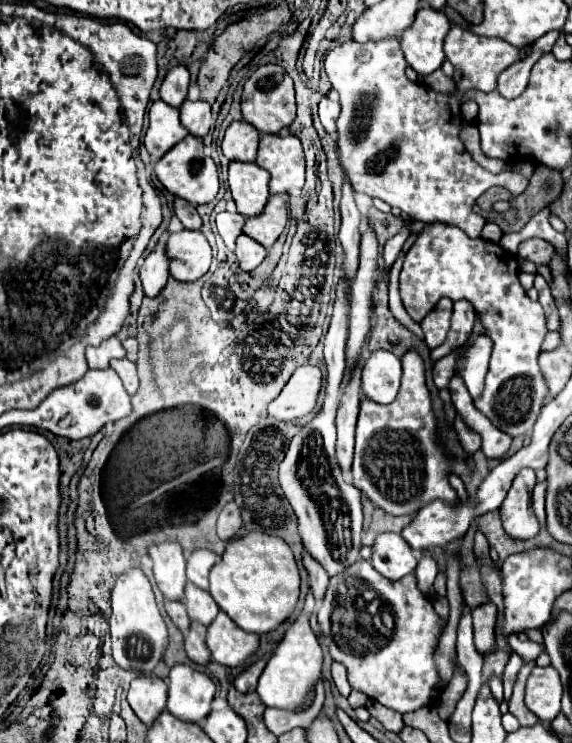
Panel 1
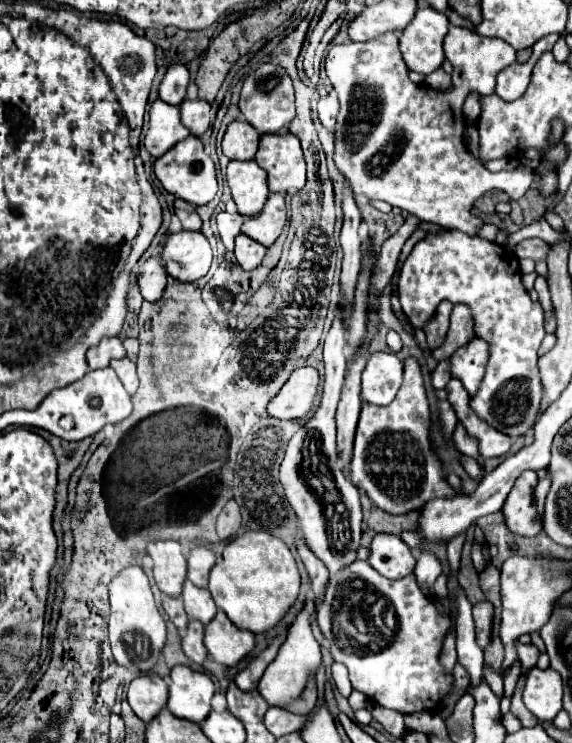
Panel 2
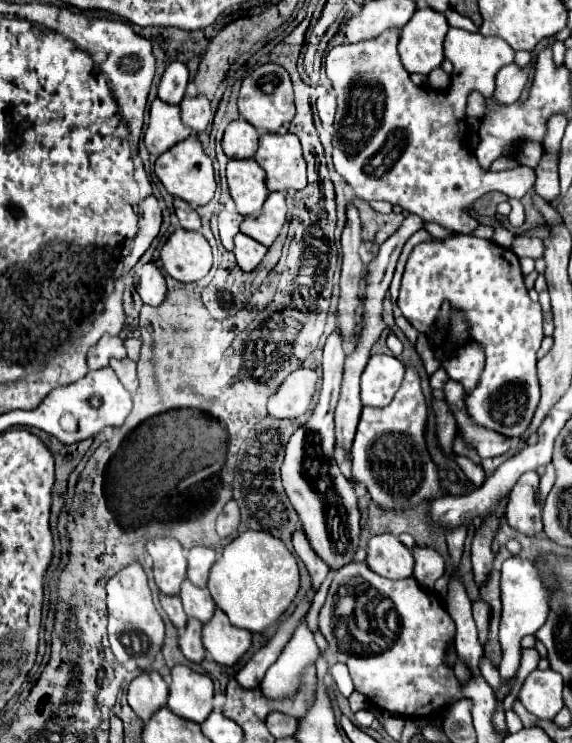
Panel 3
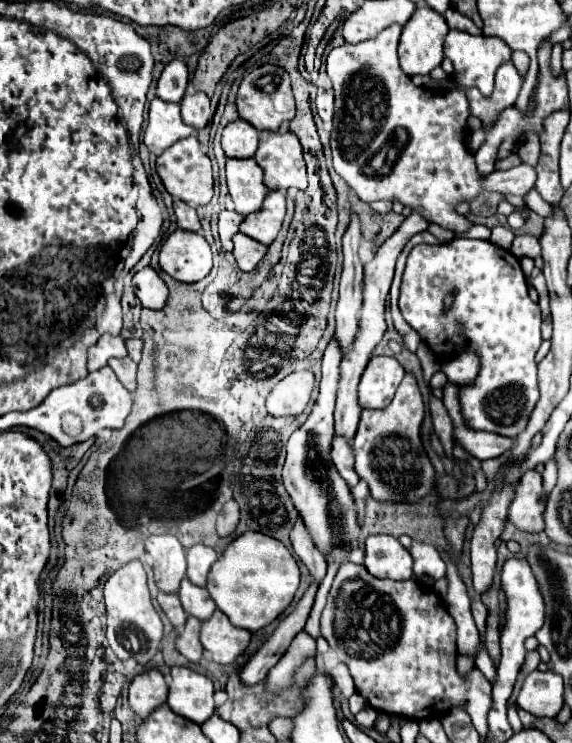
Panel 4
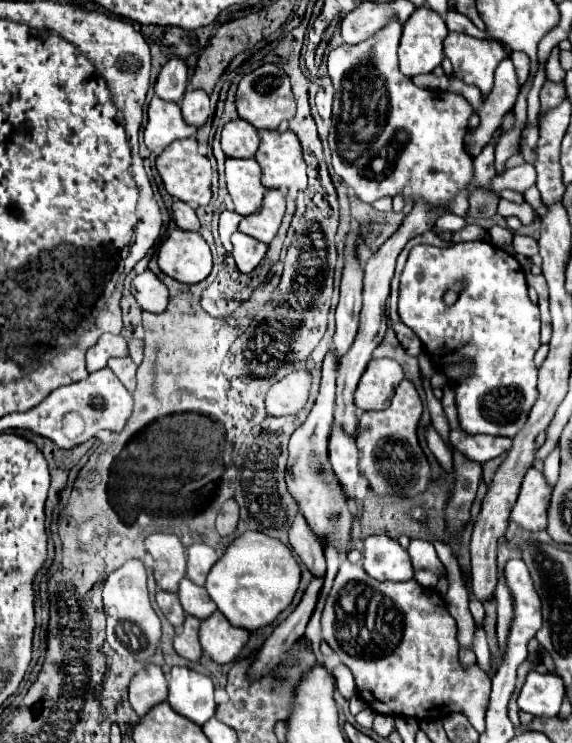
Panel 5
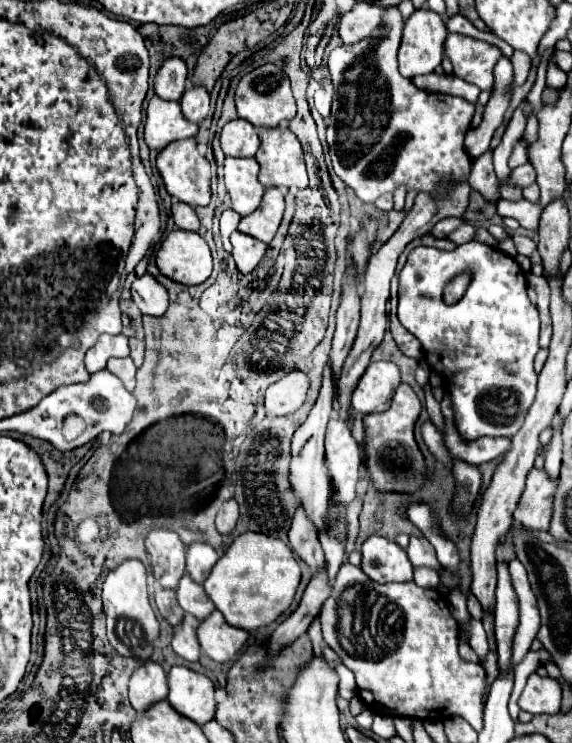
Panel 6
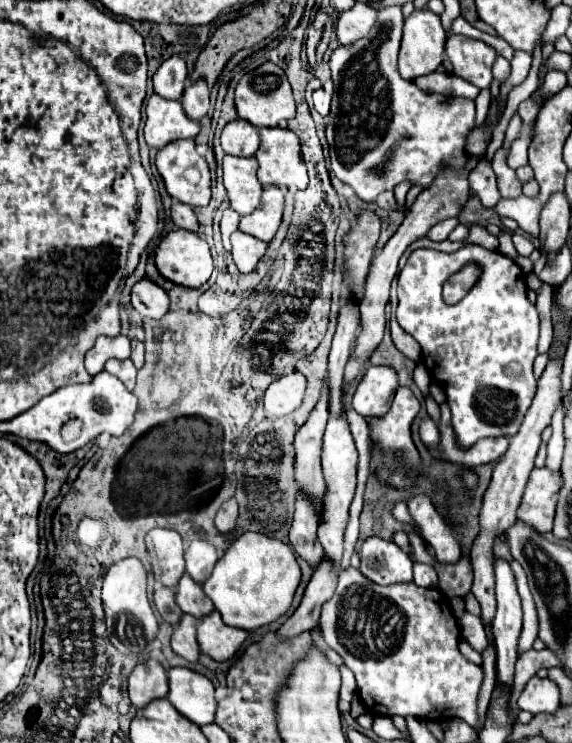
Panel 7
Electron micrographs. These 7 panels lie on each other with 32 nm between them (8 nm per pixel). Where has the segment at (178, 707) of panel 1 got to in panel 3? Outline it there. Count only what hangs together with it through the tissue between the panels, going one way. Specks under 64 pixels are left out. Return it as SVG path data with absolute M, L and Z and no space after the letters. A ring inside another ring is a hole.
M188 666L172 668L172 684L168 696L168 708L186 720L204 722L212 712L214 684L210 676L198 674Z

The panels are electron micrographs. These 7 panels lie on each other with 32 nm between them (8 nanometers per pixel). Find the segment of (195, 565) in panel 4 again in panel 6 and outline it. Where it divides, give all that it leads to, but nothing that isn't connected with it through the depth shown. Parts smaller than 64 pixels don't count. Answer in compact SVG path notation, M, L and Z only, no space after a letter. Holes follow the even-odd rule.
M194 542L186 550L186 572L196 584L204 584L216 560L218 560L218 554L210 544Z

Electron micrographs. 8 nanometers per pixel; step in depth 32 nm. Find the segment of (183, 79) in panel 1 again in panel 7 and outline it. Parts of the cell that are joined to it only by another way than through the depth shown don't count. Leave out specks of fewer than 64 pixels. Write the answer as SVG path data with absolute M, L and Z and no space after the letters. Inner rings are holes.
M172 56L162 62L154 74L154 92L166 100L180 100L186 86L186 62L182 56Z

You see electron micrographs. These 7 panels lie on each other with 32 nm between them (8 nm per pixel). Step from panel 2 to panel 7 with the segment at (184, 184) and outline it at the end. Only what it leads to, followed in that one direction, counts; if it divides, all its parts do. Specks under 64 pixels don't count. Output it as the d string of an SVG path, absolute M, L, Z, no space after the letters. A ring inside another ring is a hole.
M192 138L176 140L156 154L156 168L166 184L166 190L172 198L188 206L208 206L210 202L210 168L208 162L196 152Z

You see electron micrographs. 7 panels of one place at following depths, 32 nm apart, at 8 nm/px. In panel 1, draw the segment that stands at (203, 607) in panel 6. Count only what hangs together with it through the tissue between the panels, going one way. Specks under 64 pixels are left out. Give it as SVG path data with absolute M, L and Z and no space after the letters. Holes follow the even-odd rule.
M192 582L186 584L186 592L184 592L184 602L188 608L188 616L194 622L200 622L204 626L210 626L212 620L218 616L220 608L214 602L214 598L210 596L210 592L196 588Z

